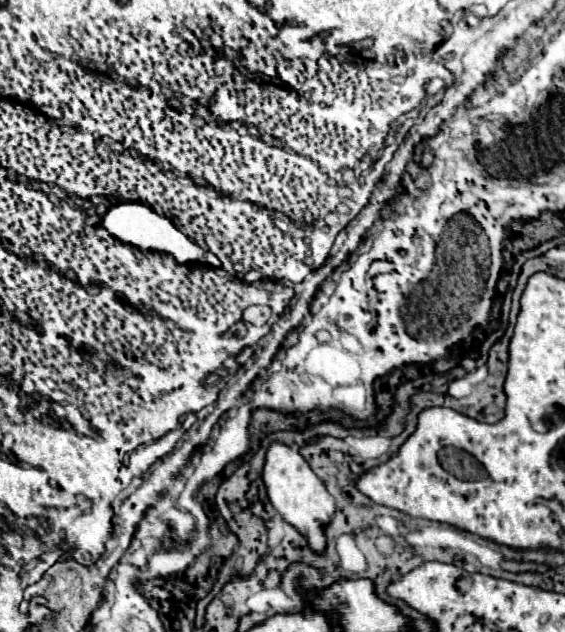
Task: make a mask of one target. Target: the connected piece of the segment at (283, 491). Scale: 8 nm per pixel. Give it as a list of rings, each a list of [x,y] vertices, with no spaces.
[[[272,442],[266,454],[262,478],[266,484],[268,498],[272,506],[276,508],[276,512],[308,538],[310,548],[314,552],[322,552],[326,546],[322,528],[326,522],[330,522],[336,506],[334,506],[332,494],[328,494],[324,482],[314,474],[314,470],[310,470],[310,464],[302,458],[298,448],[282,444],[282,442]]]

